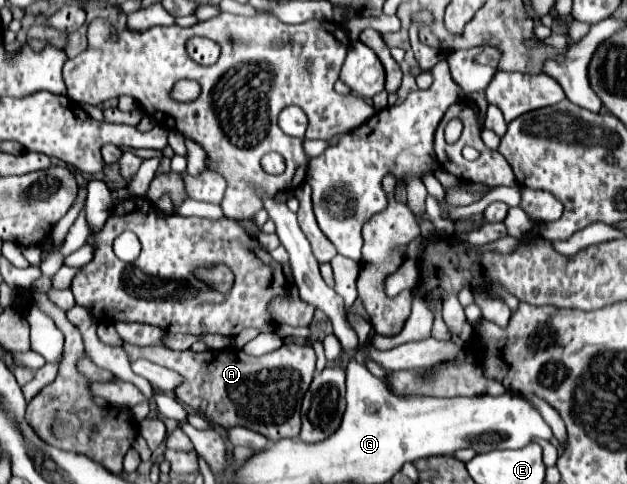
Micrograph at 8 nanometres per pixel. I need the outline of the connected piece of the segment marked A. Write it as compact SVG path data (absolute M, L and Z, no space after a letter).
M123 343L129 361L147 359L161 367L173 369L185 377L185 383L175 389L175 397L193 407L211 425L225 429L241 425L265 435L269 441L297 437L301 431L301 399L309 389L315 371L315 351L309 345L281 345L279 349L251 357L239 349L223 349L209 353L173 351L169 347L139 347Z

